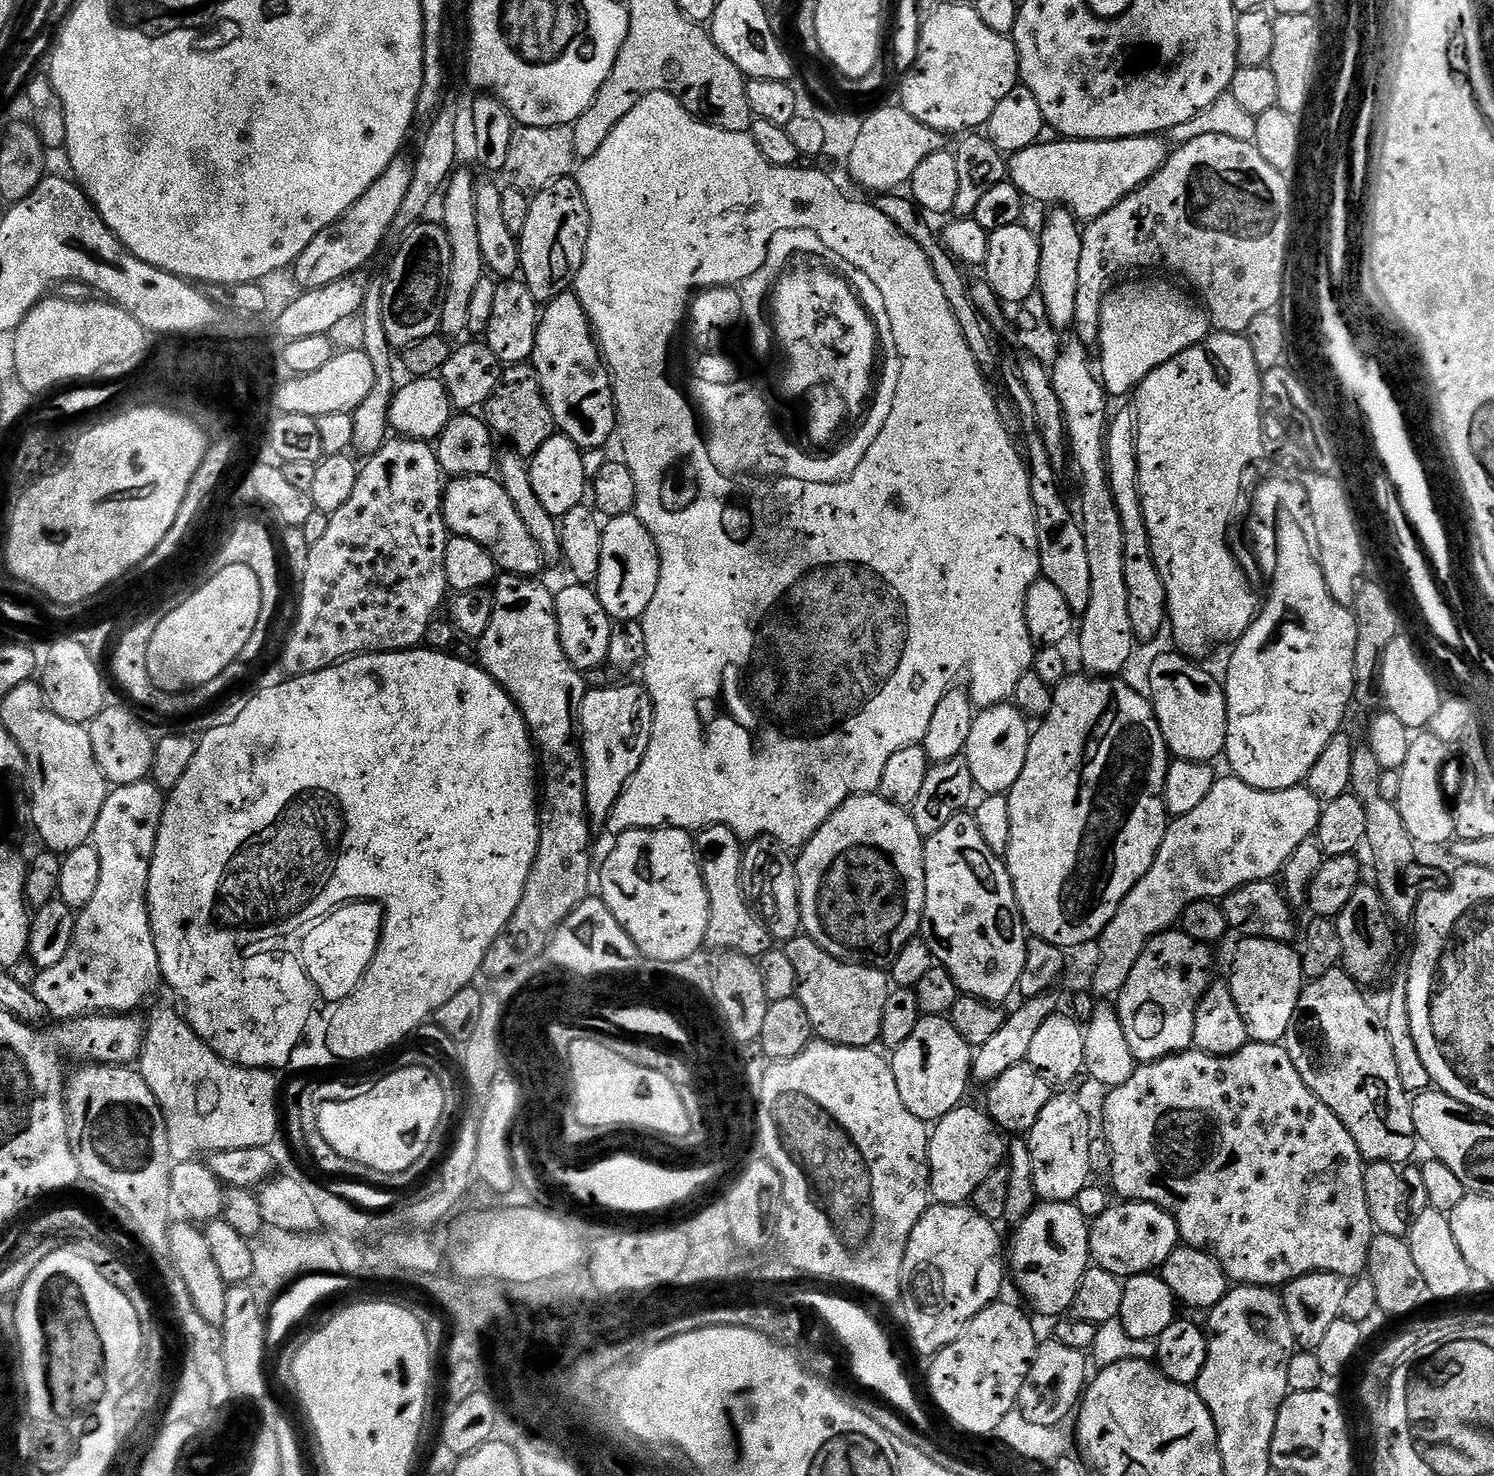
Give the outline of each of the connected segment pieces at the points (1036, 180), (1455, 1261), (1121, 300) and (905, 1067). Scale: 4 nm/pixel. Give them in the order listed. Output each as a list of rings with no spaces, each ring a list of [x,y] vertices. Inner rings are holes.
[[[1127,136],[1121,140],[1082,140],[1073,142],[1067,138],[1057,139],[1057,144],[1037,142],[1018,154],[1020,164],[1012,164],[1010,182],[1029,201],[1041,200],[1047,206],[1063,205],[1084,218],[1095,218],[1108,212],[1124,196],[1128,196],[1147,182],[1167,162],[1170,155],[1169,141],[1150,136]]]
[[[1426,1206],[1415,1213],[1406,1237],[1406,1251],[1414,1258],[1414,1266],[1418,1266],[1421,1285],[1426,1292],[1428,1288],[1429,1294],[1440,1300],[1452,1300],[1462,1295],[1474,1281],[1472,1267],[1466,1258],[1462,1258],[1462,1250],[1458,1250],[1458,1242],[1454,1238],[1454,1230],[1450,1230],[1448,1216],[1437,1208]]]
[[[1136,280],[1133,284],[1124,283],[1117,283],[1103,297],[1098,313],[1098,321],[1100,320],[1098,375],[1104,391],[1112,398],[1124,396],[1127,392],[1129,395],[1151,372],[1158,370],[1158,366],[1170,362],[1170,358],[1182,354],[1182,350],[1204,343],[1204,339],[1210,334],[1207,311],[1195,299],[1192,301],[1182,289],[1175,288],[1172,284],[1163,284],[1160,280]]]
[[[924,1016],[914,1026],[914,1034],[891,1053],[890,1063],[898,1082],[898,1094],[906,1102],[906,1110],[919,1120],[935,1122],[950,1110],[961,1107],[964,1091],[970,1085],[974,1048],[963,1040],[950,1019]]]

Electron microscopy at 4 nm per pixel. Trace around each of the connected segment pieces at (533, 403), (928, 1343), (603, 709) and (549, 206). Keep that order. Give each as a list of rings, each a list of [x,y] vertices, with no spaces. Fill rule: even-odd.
[[[528,362],[509,364],[501,371],[499,386],[484,403],[482,419],[497,437],[505,436],[512,443],[509,444],[511,451],[525,458],[530,458],[538,450],[542,450],[542,446],[546,446],[550,437],[558,432],[540,385],[538,370]]]
[[[937,1203],[925,1210],[918,1226],[914,1226],[900,1275],[899,1303],[904,1304],[904,1324],[908,1327],[908,1336],[925,1358],[935,1356],[944,1345],[962,1334],[970,1318],[986,1310],[986,1306],[997,1303],[1000,1290],[1006,1283],[1006,1248],[1000,1245],[996,1227],[993,1221],[968,1204]]]
[[[643,683],[616,684],[613,688],[589,687],[580,703],[580,747],[584,749],[584,773],[588,819],[593,829],[603,829],[630,778],[642,766],[650,746],[654,706]]]
[[[571,175],[564,176],[535,193],[530,200],[530,214],[526,226],[518,233],[520,269],[530,294],[538,302],[547,302],[569,291],[576,283],[576,275],[586,254],[590,214],[584,189]]]

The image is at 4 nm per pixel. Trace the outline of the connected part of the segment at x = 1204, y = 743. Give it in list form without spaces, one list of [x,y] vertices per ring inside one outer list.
[[[1176,650],[1154,658],[1150,667],[1150,699],[1169,753],[1178,760],[1212,762],[1226,746],[1228,707],[1223,683],[1196,664],[1199,663],[1195,659]]]

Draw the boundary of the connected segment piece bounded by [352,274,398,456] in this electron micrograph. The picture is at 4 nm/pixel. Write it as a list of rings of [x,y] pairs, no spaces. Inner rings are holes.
[[[378,274],[370,282],[367,281],[364,290],[364,302],[360,311],[362,318],[362,350],[374,368],[375,382],[371,387],[370,394],[363,399],[355,412],[353,412],[354,422],[354,442],[352,448],[362,453],[362,456],[369,456],[378,451],[387,440],[390,429],[388,427],[389,406],[392,404],[393,394],[398,387],[398,380],[394,378],[394,364],[392,355],[394,349],[386,338],[385,323],[382,319],[382,294],[384,293],[384,276]]]

